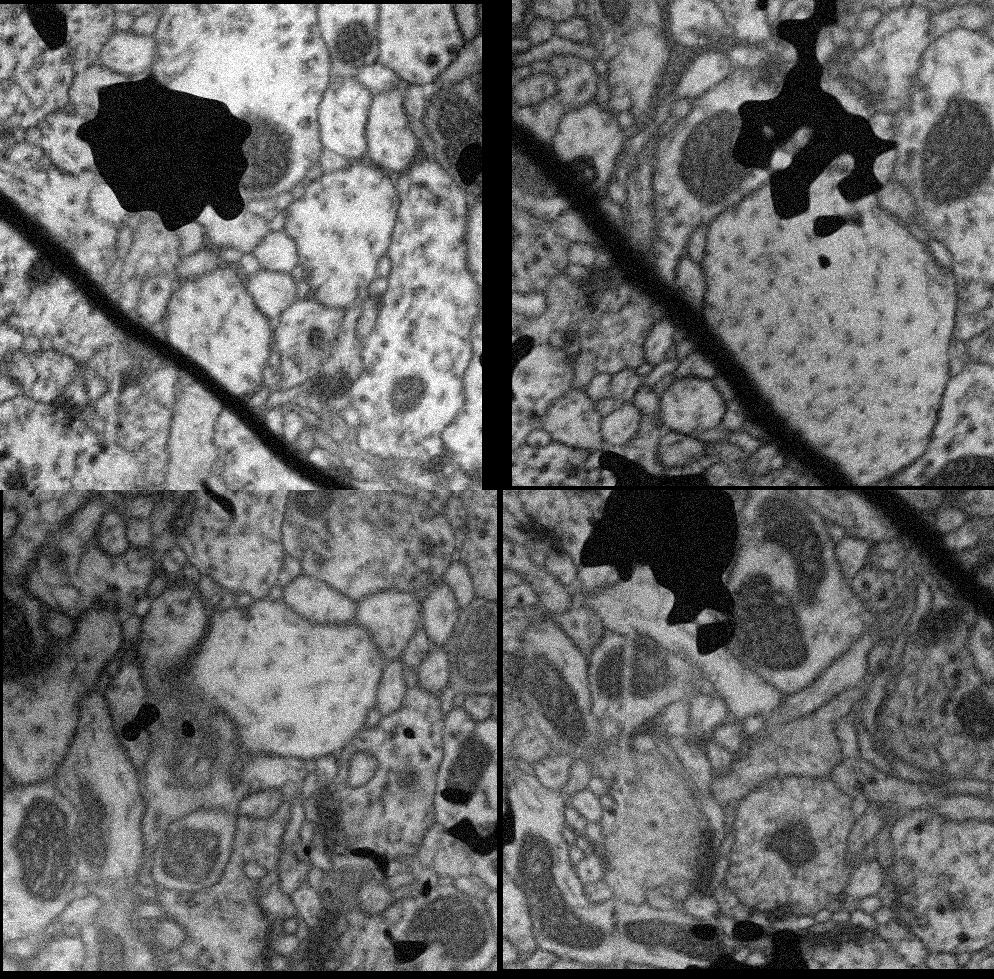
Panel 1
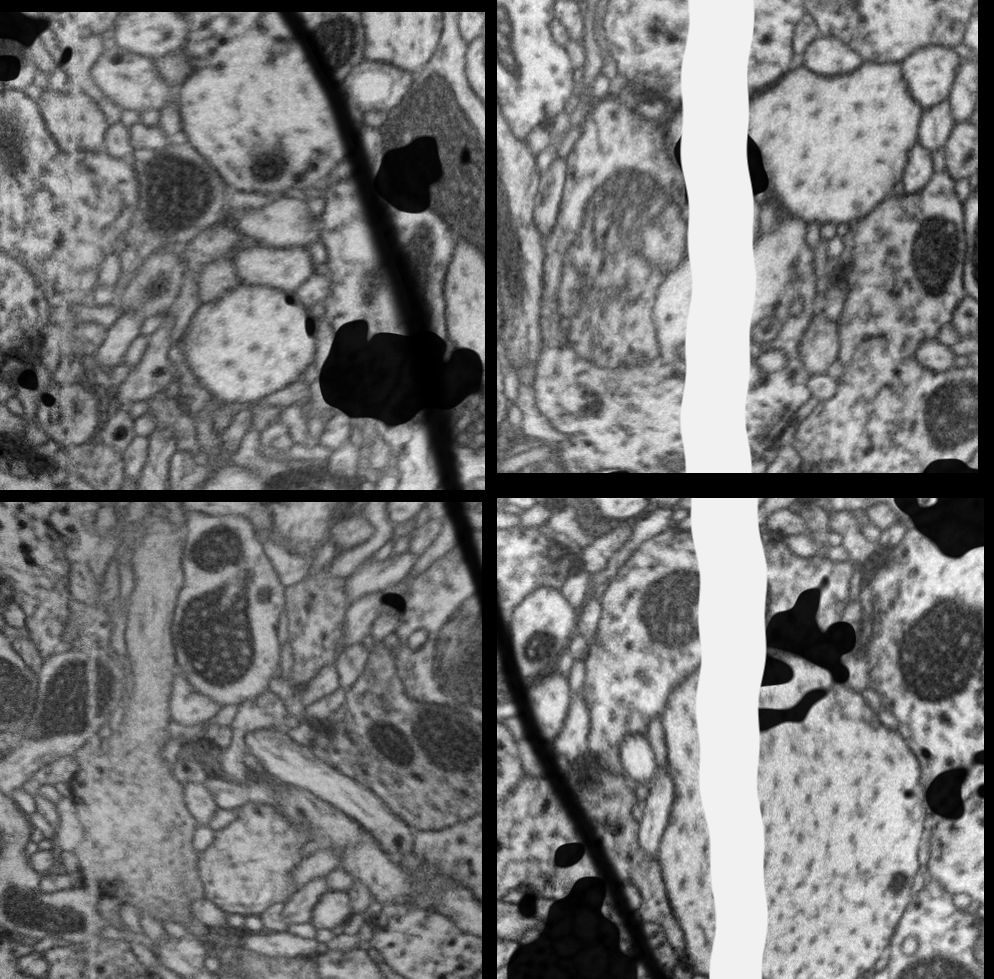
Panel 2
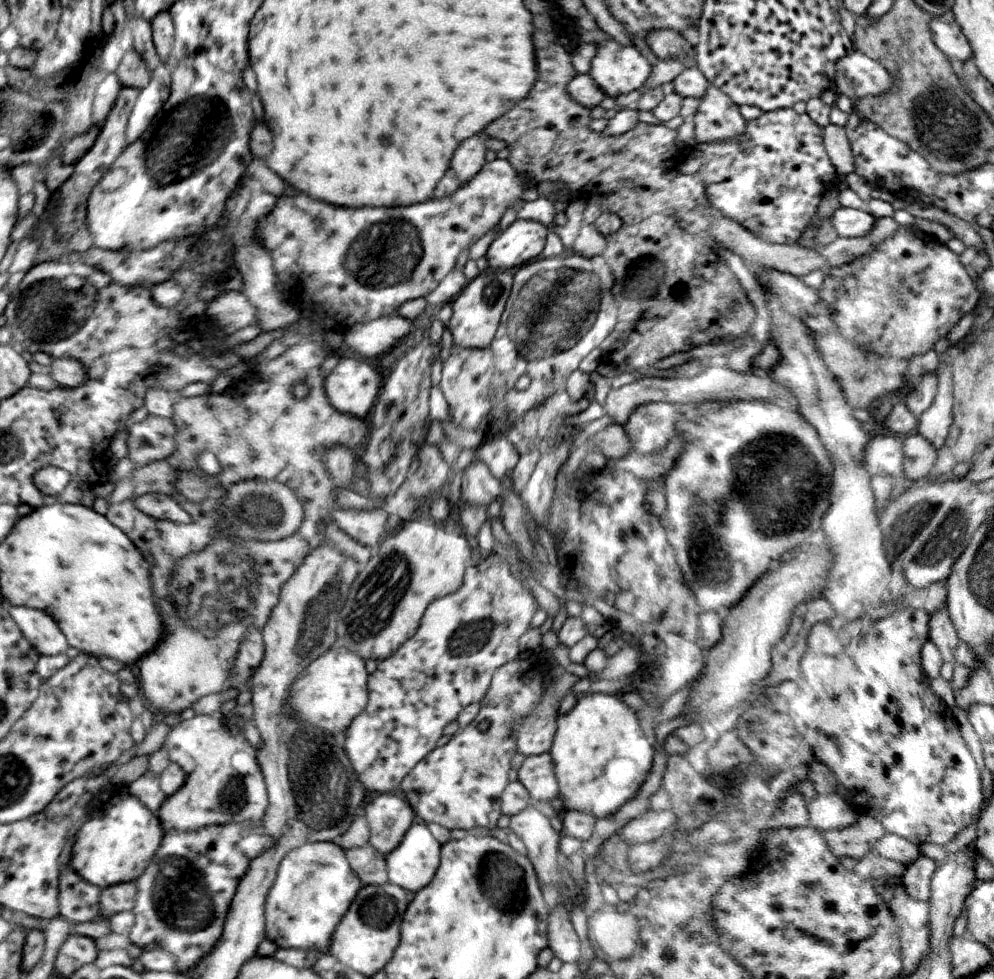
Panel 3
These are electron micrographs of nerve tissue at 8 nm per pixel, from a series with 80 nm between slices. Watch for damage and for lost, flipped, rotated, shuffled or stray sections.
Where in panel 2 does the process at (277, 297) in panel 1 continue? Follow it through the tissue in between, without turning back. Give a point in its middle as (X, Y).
(285, 268)

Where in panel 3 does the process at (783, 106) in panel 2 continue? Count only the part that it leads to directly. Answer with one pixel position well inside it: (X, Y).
(79, 567)

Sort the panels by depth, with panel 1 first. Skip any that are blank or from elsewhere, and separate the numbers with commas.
1, 3, 2

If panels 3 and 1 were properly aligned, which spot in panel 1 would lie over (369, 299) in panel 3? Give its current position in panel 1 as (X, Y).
(717, 103)

